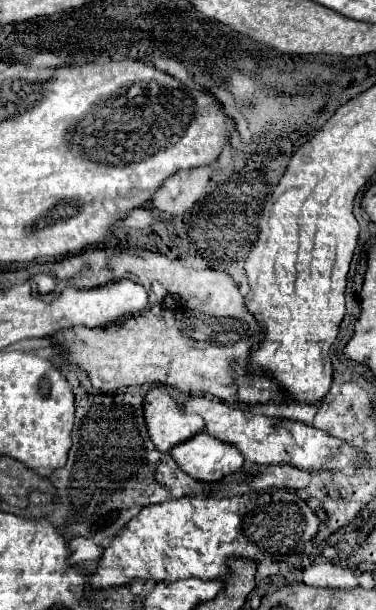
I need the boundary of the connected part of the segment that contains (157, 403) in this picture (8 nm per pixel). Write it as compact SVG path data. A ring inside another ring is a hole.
M163 385L151 387L145 395L145 423L147 423L149 435L159 451L171 451L171 447L175 447L177 443L183 443L205 429L205 421L199 415L185 415L183 407L177 405L171 399L171 395L167 395Z

